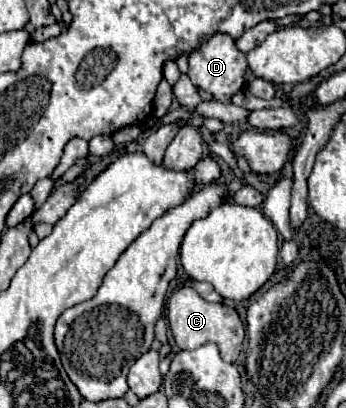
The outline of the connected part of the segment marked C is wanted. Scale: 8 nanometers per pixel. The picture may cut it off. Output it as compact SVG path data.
M185 286L177 290L169 302L167 302L167 320L175 338L175 344L181 350L195 350L207 342L213 342L219 346L221 358L225 362L235 362L239 358L243 340L245 340L245 326L235 312L235 308L229 308L225 304L211 304L203 300L191 286Z

